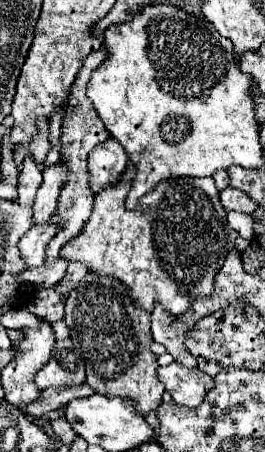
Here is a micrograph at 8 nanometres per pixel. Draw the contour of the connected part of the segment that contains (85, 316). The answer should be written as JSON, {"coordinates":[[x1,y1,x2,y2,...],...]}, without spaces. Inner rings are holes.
{"coordinates":[[86,274,86,278,74,288,74,292,66,300,66,326,70,328,70,338,78,350,82,350,86,362,86,376,88,384,106,396,124,396,136,402,136,410,146,414,156,410,162,404,164,386,158,382,158,358,150,350,152,334,150,334,150,312,138,310,126,294,126,286,118,282,118,278,106,278,106,274]]}

